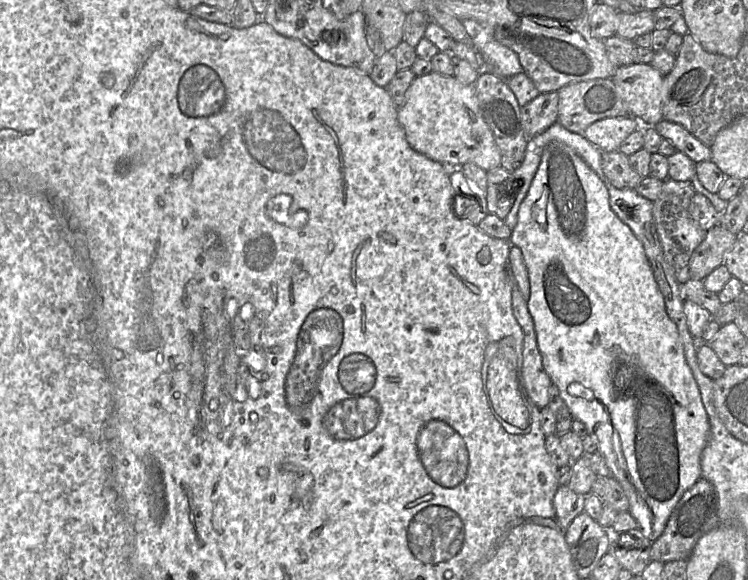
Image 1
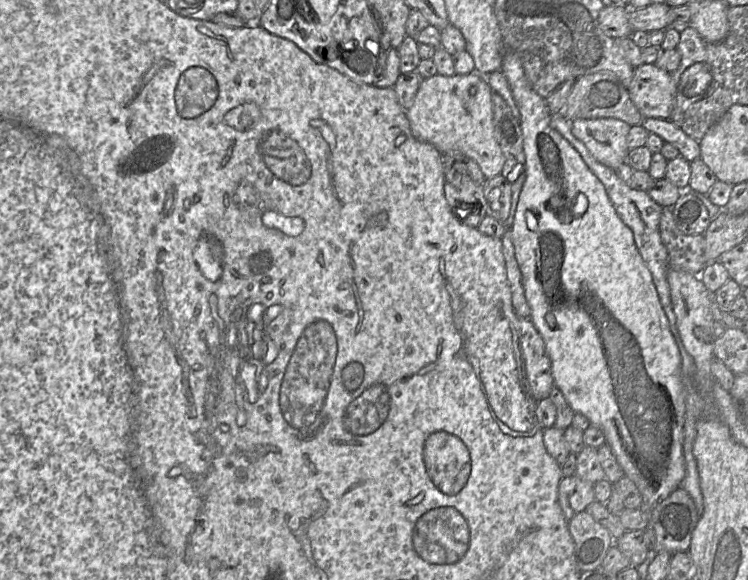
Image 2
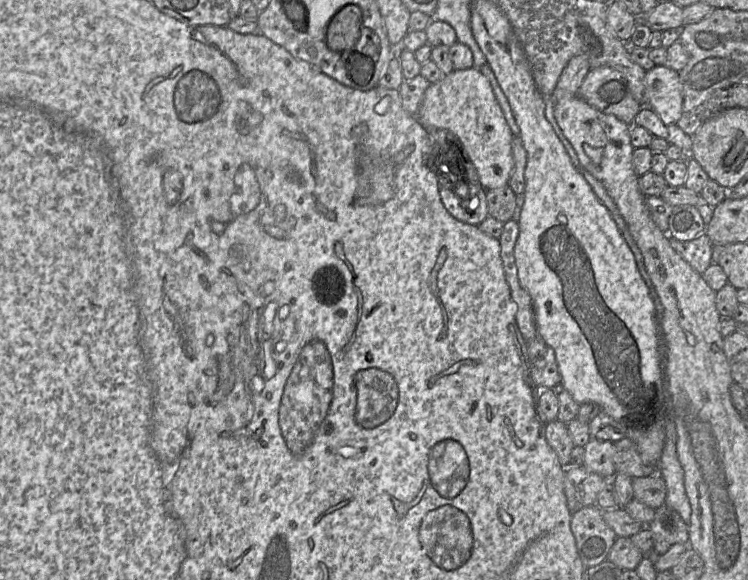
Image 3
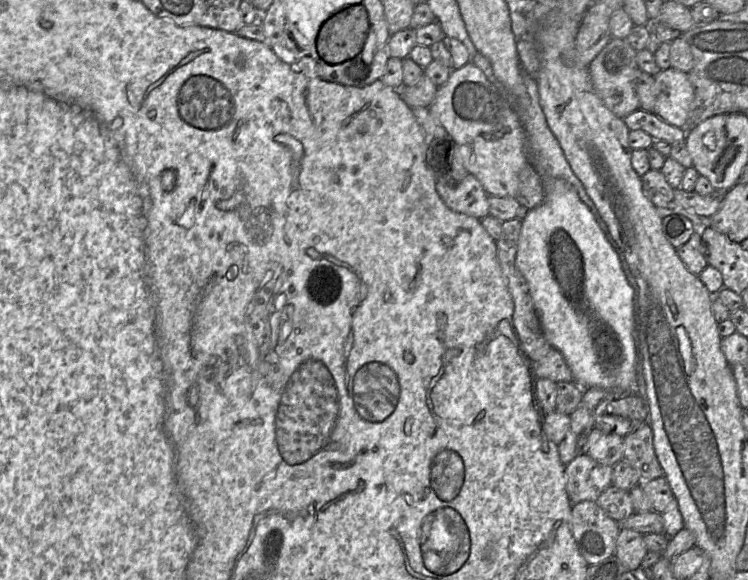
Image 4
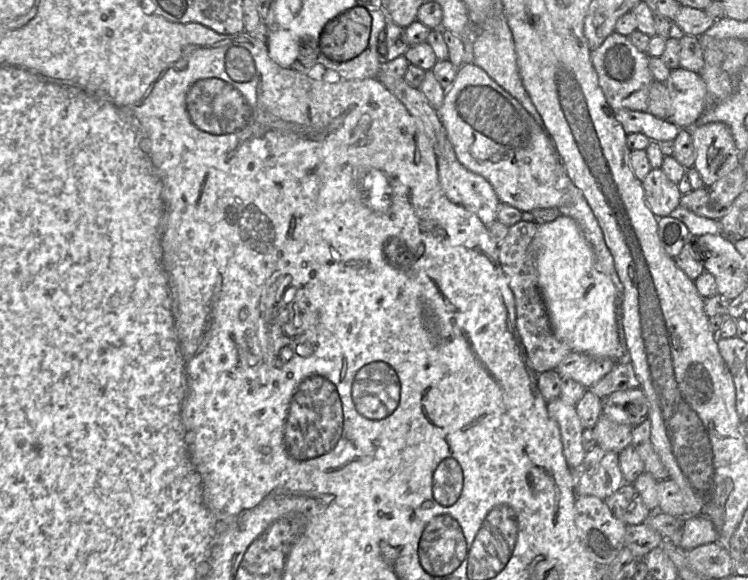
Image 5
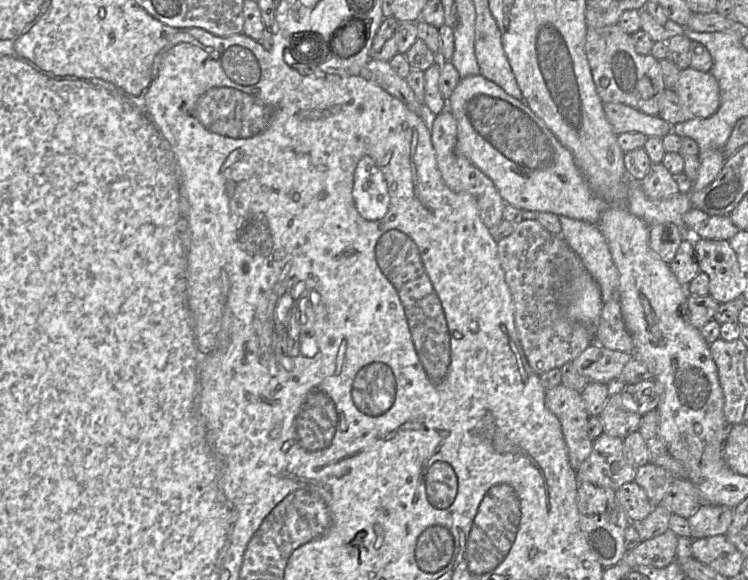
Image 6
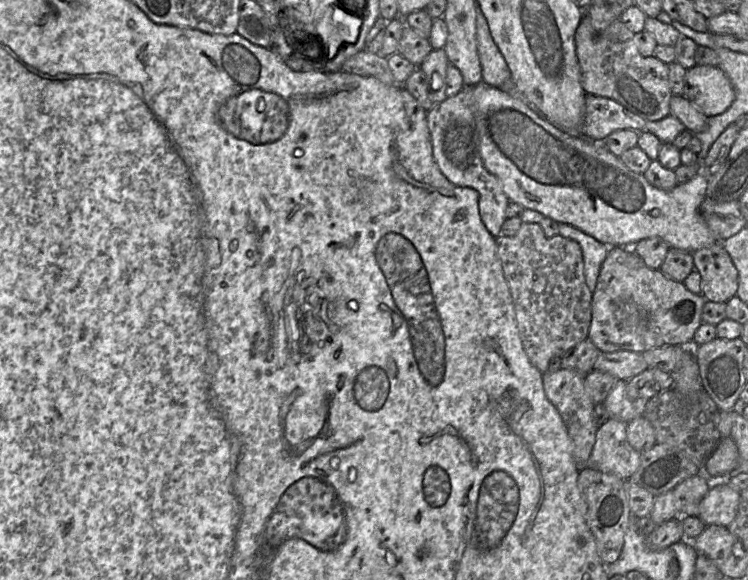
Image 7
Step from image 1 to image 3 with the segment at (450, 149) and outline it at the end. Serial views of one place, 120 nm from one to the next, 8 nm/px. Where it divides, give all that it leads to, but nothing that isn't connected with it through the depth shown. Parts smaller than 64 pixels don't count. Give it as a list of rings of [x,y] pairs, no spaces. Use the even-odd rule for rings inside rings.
[[[478,68],[454,70],[426,89],[415,115],[428,130],[442,129],[455,135],[467,159],[475,166],[479,182],[486,190],[508,185],[513,168],[514,135],[487,77]]]

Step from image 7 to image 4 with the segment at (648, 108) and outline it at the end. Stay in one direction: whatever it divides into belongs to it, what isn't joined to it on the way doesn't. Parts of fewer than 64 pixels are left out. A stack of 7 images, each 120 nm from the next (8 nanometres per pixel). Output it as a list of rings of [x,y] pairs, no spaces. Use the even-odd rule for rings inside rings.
[[[612,38],[588,66],[593,87],[604,105],[617,117],[624,119],[627,115],[640,109],[640,101],[635,91],[637,77],[637,51],[626,39]]]

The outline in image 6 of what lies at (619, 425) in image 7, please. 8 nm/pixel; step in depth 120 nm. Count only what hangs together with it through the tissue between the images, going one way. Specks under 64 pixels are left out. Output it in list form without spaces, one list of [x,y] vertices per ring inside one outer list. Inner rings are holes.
[[[602,433],[593,441],[590,455],[576,474],[578,485],[590,482],[616,491],[623,484],[634,481],[636,471],[626,459],[623,439]]]

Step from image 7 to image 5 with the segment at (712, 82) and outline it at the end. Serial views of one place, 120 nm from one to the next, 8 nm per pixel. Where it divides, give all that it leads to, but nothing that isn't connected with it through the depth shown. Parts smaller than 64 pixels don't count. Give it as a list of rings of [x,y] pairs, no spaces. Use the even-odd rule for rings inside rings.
[[[677,68],[664,82],[671,101],[670,121],[691,130],[705,111],[706,84],[699,73]]]

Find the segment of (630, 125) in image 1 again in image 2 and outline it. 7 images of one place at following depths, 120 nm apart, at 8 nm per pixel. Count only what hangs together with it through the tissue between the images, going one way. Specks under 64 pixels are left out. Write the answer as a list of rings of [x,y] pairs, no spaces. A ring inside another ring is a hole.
[[[615,118],[576,119],[571,122],[572,134],[601,164],[617,169],[627,162],[627,135],[631,126]]]

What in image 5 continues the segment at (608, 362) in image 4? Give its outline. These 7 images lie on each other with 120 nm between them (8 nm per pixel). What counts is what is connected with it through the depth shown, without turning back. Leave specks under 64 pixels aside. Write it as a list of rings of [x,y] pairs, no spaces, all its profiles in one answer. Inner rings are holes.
[[[560,215],[552,222],[538,225],[536,235],[532,241],[532,252],[536,259],[539,289],[550,319],[551,327],[556,337],[566,343],[571,348],[572,352],[582,352],[598,359],[625,360],[624,344],[620,339],[616,316],[616,287],[609,276],[599,272],[595,268],[593,250],[583,236],[576,221],[570,217]]]

